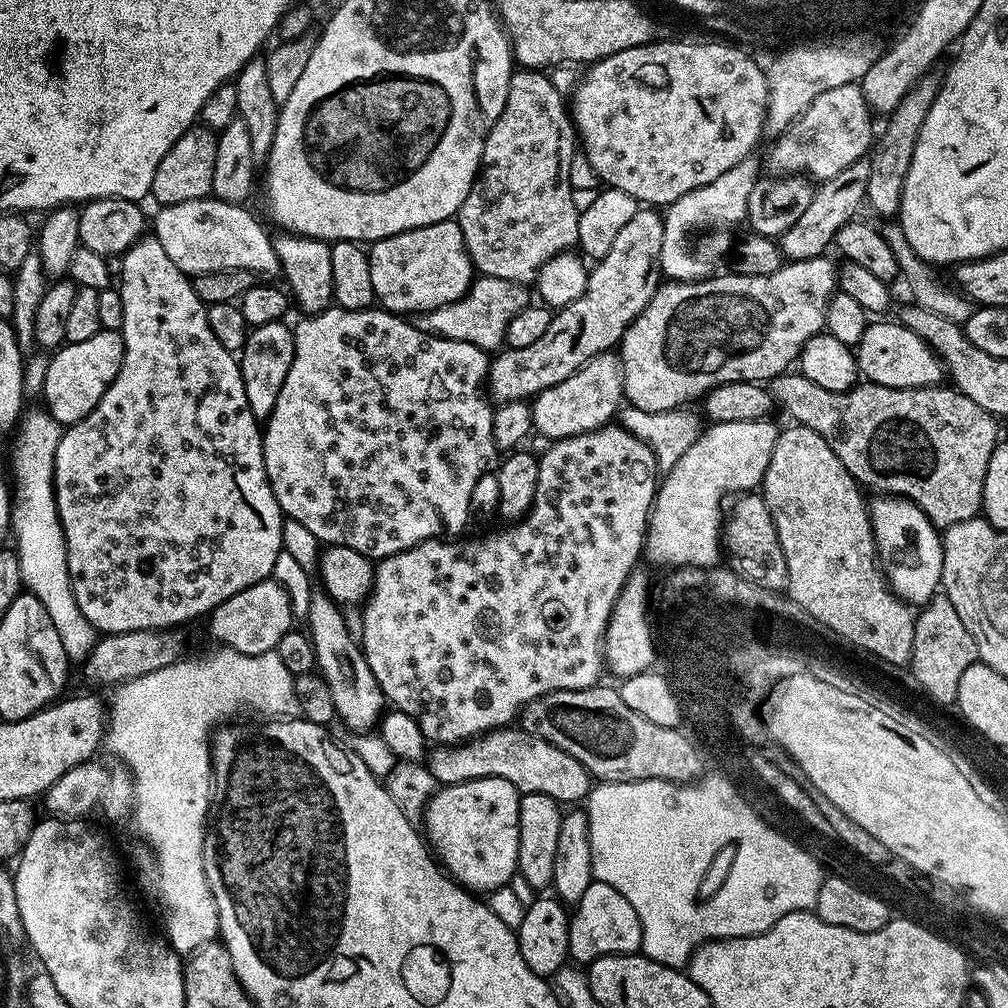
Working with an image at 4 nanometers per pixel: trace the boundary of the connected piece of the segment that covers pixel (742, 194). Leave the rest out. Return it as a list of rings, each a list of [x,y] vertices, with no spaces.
[[[755,155],[746,157],[738,166],[730,166],[726,174],[714,178],[714,182],[706,182],[706,186],[698,186],[698,190],[682,194],[682,198],[663,209],[660,270],[669,281],[707,280],[717,271],[720,256],[729,255],[734,244],[732,231],[747,221],[750,190],[754,190],[762,176],[756,159]]]

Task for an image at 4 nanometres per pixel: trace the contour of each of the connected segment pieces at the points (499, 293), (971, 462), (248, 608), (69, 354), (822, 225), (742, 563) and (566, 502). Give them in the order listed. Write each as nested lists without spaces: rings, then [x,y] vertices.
[[[477,275],[465,296],[446,306],[438,306],[429,312],[419,313],[414,323],[419,332],[429,332],[431,336],[441,336],[447,340],[470,342],[484,352],[492,354],[505,343],[506,330],[510,322],[514,322],[514,314],[528,307],[530,303],[528,290],[525,285],[506,278]]]
[[[796,370],[774,377],[767,381],[766,387],[773,401],[779,407],[781,404],[796,419],[793,421],[799,427],[814,430],[826,438],[838,462],[842,462],[856,483],[865,489],[873,488],[876,494],[904,496],[919,506],[922,514],[937,530],[949,528],[958,522],[975,520],[981,515],[986,466],[998,443],[998,420],[982,410],[978,402],[970,402],[970,398],[956,391],[955,387],[891,388],[860,382],[845,392],[831,392],[822,390],[822,386],[810,382],[810,378],[801,376]]]
[[[271,578],[259,580],[254,586],[226,598],[226,602],[222,602],[210,613],[208,622],[217,645],[233,648],[242,654],[273,651],[280,639],[294,628],[290,598],[286,590],[282,590],[282,586]]]
[[[100,331],[94,338],[83,342],[65,343],[51,353],[49,370],[46,371],[45,388],[42,395],[46,410],[61,426],[78,423],[106,394],[110,382],[118,374],[124,361],[124,338],[119,332]]]
[[[867,159],[854,162],[850,166],[846,166],[846,170],[842,170],[842,174],[838,174],[834,178],[823,181],[813,191],[810,206],[806,206],[806,210],[802,214],[802,218],[798,218],[798,222],[794,222],[794,226],[790,226],[790,230],[786,230],[780,237],[778,243],[780,250],[784,254],[785,261],[809,260],[815,256],[822,256],[833,247],[834,239],[841,226],[846,222],[857,219],[856,212],[866,204],[866,182],[870,174],[870,166]]]
[[[744,494],[739,499],[733,508],[731,505],[722,528],[722,544],[726,549],[727,563],[750,582],[776,592],[787,589],[786,554],[782,554],[782,542],[778,542],[778,530],[763,495]]]
[[[612,422],[603,428],[595,428],[592,432],[578,434],[577,436],[568,436],[564,440],[549,443],[548,447],[545,448],[542,455],[539,457],[539,461],[538,490],[534,494],[532,509],[529,510],[527,516],[525,516],[523,520],[513,523],[511,526],[504,526],[504,529],[502,529],[501,532],[492,532],[489,536],[476,536],[473,540],[464,540],[465,538],[457,540],[452,538],[427,540],[418,546],[414,546],[410,550],[402,550],[398,554],[387,556],[387,558],[379,561],[379,563],[375,565],[374,575],[372,577],[372,590],[366,603],[363,605],[363,608],[365,607],[364,640],[362,636],[364,660],[370,666],[370,670],[378,682],[378,686],[384,692],[385,701],[387,701],[395,711],[405,712],[410,718],[414,718],[414,722],[418,722],[418,726],[422,730],[425,741],[431,742],[433,745],[462,744],[471,740],[473,736],[483,736],[486,732],[493,732],[495,728],[507,728],[513,723],[513,721],[515,721],[512,720],[515,716],[517,719],[517,717],[523,713],[524,709],[527,708],[533,700],[537,700],[540,696],[545,696],[551,692],[561,692],[562,690],[594,688],[601,683],[600,671],[603,673],[606,668],[606,661],[604,659],[604,631],[608,628],[608,619],[612,613],[614,602],[618,598],[622,586],[628,581],[628,577],[632,575],[634,569],[637,567],[636,559],[641,559],[644,550],[644,538],[648,530],[648,517],[651,513],[652,502],[656,498],[656,490],[658,487],[656,456],[646,442],[622,428],[619,423]]]

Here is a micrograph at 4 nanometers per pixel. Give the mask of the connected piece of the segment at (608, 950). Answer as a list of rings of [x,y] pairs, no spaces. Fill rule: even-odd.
[[[593,880],[586,894],[574,905],[568,921],[568,955],[577,965],[587,966],[600,956],[636,954],[641,951],[642,930],[634,906],[614,886]]]

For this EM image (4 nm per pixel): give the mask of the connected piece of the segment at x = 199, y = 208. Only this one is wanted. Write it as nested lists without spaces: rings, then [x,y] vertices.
[[[213,195],[198,198],[194,202],[165,204],[156,216],[154,234],[158,242],[162,242],[170,262],[174,262],[174,266],[178,266],[178,270],[182,270],[189,277],[226,270],[250,270],[257,277],[272,278],[275,272],[277,275],[281,271],[280,259],[272,245],[273,237],[268,236],[267,230],[260,225],[259,218],[246,209],[244,204],[227,204],[225,200],[218,200]]]

